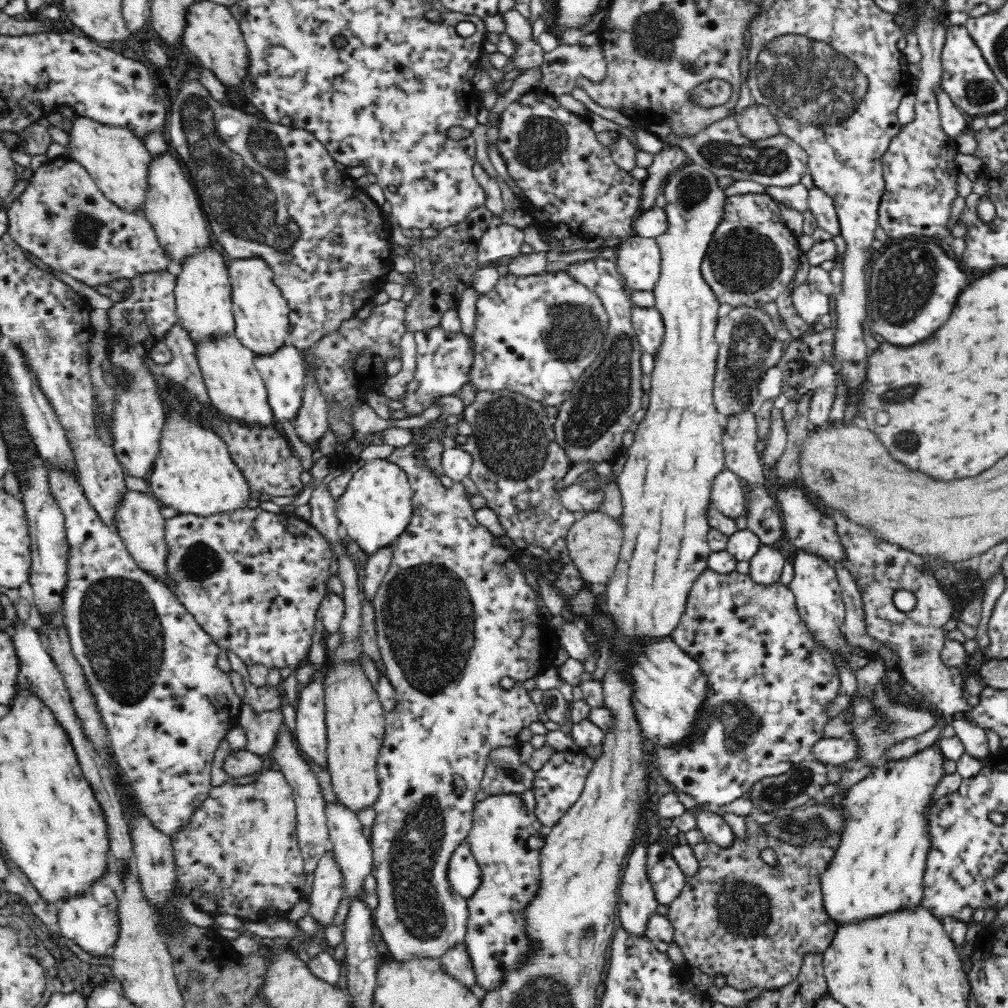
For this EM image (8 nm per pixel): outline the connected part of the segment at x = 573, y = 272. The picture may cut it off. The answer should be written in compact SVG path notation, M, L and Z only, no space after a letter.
M595 257L584 262L572 262L572 264L559 263L560 270L568 273L578 282L585 284L590 290L598 295L609 316L609 325L603 346L594 362L583 372L583 375L576 381L572 389L572 396L565 400L557 409L556 420L552 424L554 431L554 443L564 451L568 459L569 468L583 464L612 464L620 454L625 454L623 450L624 435L630 431L630 426L634 424L634 414L642 410L642 398L647 395L642 388L642 356L644 350L640 345L636 329L632 322L632 309L634 308L628 288L625 286L622 275L617 268L617 264L608 258Z

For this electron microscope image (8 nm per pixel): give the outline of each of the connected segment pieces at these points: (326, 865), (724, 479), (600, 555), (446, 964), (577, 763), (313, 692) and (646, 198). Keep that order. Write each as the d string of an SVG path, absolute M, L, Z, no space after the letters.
M326 853L313 870L314 879L312 892L306 897L311 904L309 913L314 917L318 926L330 928L334 926L334 918L338 914L339 904L342 902L342 874L337 862Z
M725 468L715 476L711 486L712 508L735 519L748 515L747 498L745 482L731 470Z
M589 511L581 514L570 525L565 537L567 552L571 564L576 567L579 577L586 584L604 587L614 575L620 560L621 545L623 544L623 528L616 519L600 512Z
M465 943L458 944L458 946L451 948L437 961L442 973L458 981L458 983L468 989L468 991L472 990L472 986L477 983L472 963L468 958L468 952L466 952Z
M555 751L549 761L539 771L535 772L532 784L537 801L535 814L543 825L552 828L556 824L556 820L576 802L580 792L582 792L586 774L590 772L590 768L592 768L590 752Z
M321 680L302 685L297 703L296 738L302 752L324 772L329 772L327 757L325 691Z
M680 148L666 149L661 153L655 154L654 162L647 168L649 175L643 183L641 196L642 211L648 212L656 208L658 196L663 194L663 188L667 183L668 177L689 163L684 151Z

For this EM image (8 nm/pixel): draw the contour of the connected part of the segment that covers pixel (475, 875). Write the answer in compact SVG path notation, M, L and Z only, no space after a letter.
M462 838L448 860L447 876L450 888L465 899L476 892L480 884L480 867L467 838Z

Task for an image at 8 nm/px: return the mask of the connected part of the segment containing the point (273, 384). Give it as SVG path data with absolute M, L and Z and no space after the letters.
M290 342L275 355L263 356L263 358L257 356L255 365L267 390L268 407L270 407L274 423L291 422L295 428L295 420L302 408L305 389L304 363L302 363L300 351Z

